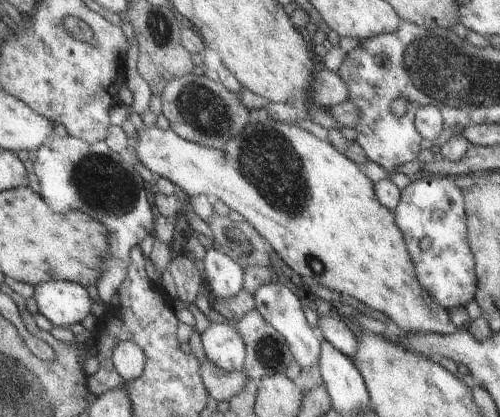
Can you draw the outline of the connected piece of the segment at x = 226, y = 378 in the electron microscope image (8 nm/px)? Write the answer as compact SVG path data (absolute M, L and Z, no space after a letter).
M205 359L199 361L200 375L212 399L220 401L229 400L238 391L244 389L247 383L247 375L243 371L224 371L216 367L212 361Z

